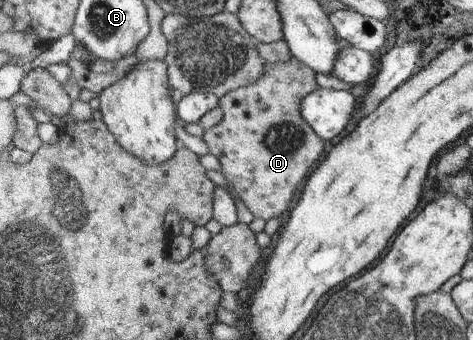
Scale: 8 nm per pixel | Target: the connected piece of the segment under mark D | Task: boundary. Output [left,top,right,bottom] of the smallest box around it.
[202,56,325,222]

